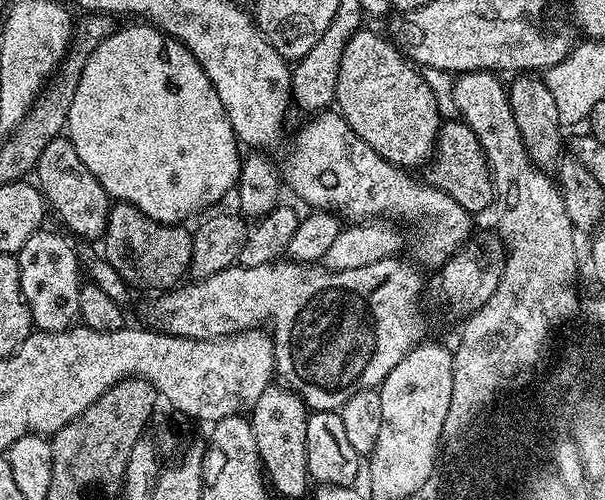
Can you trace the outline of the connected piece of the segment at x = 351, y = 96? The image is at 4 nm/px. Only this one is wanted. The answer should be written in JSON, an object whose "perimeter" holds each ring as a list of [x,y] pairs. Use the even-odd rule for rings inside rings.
{"perimeter":[[[369,27],[358,30],[352,39],[348,39],[348,47],[344,47],[344,55],[340,59],[340,79],[336,79],[337,112],[386,161],[397,165],[399,169],[414,171],[417,165],[425,166],[434,155],[434,145],[438,142],[438,130],[444,118],[437,107],[436,96],[425,82],[423,74],[411,62],[407,61],[394,44],[393,40],[373,33]]]}

